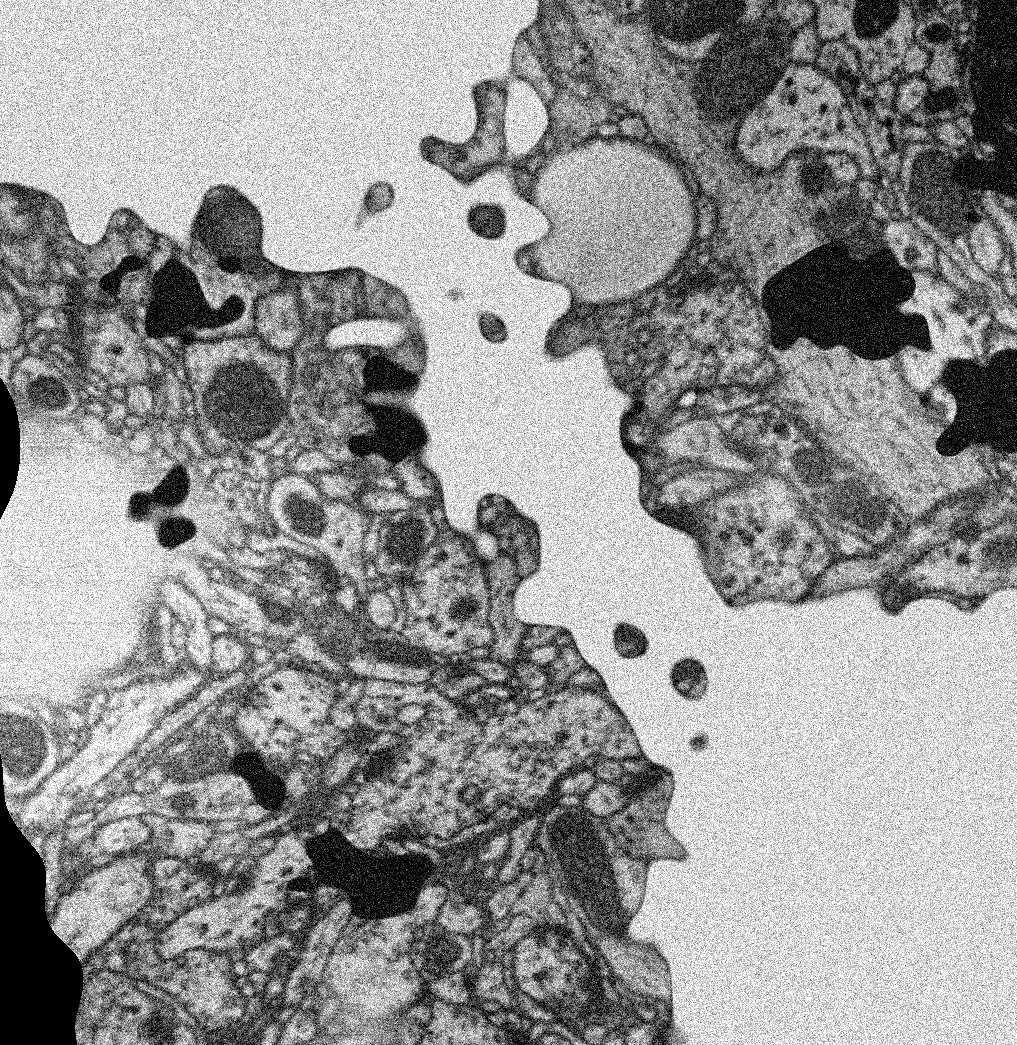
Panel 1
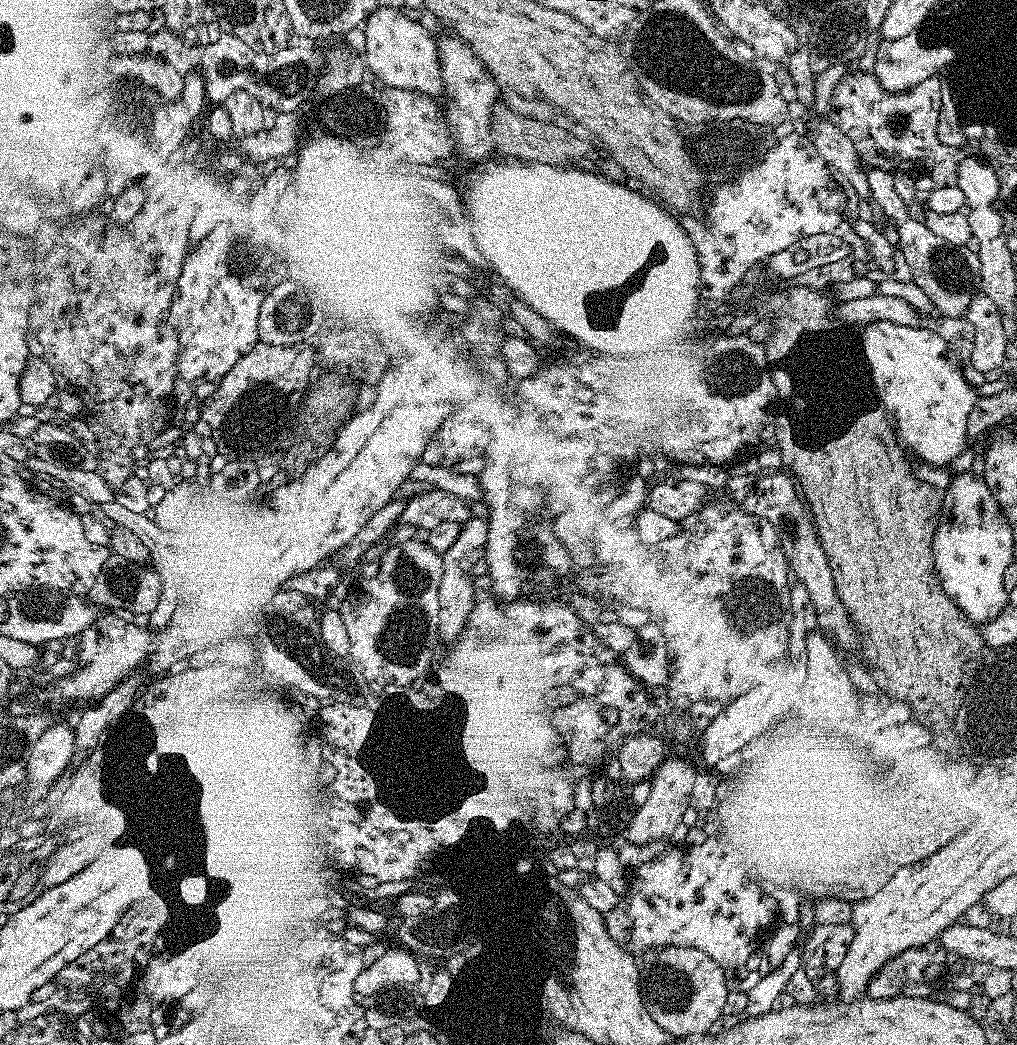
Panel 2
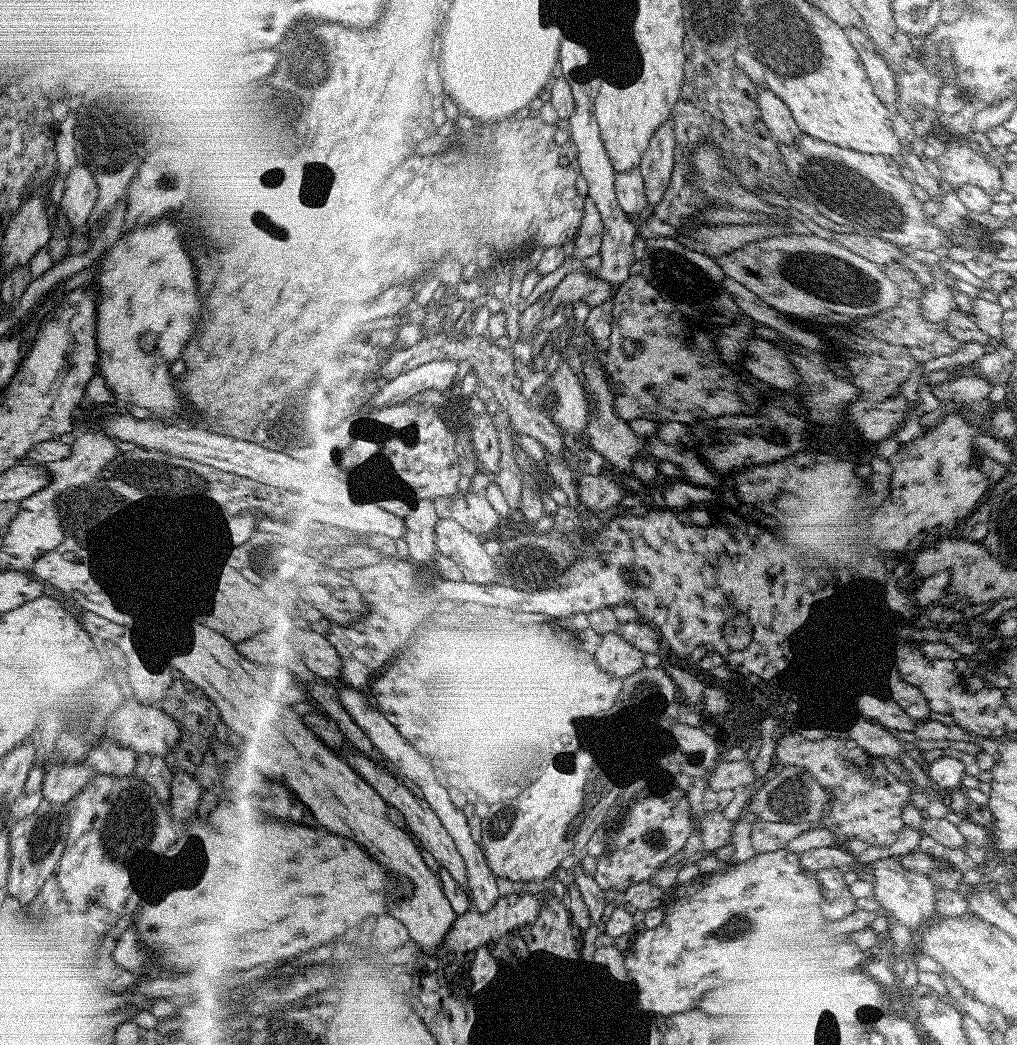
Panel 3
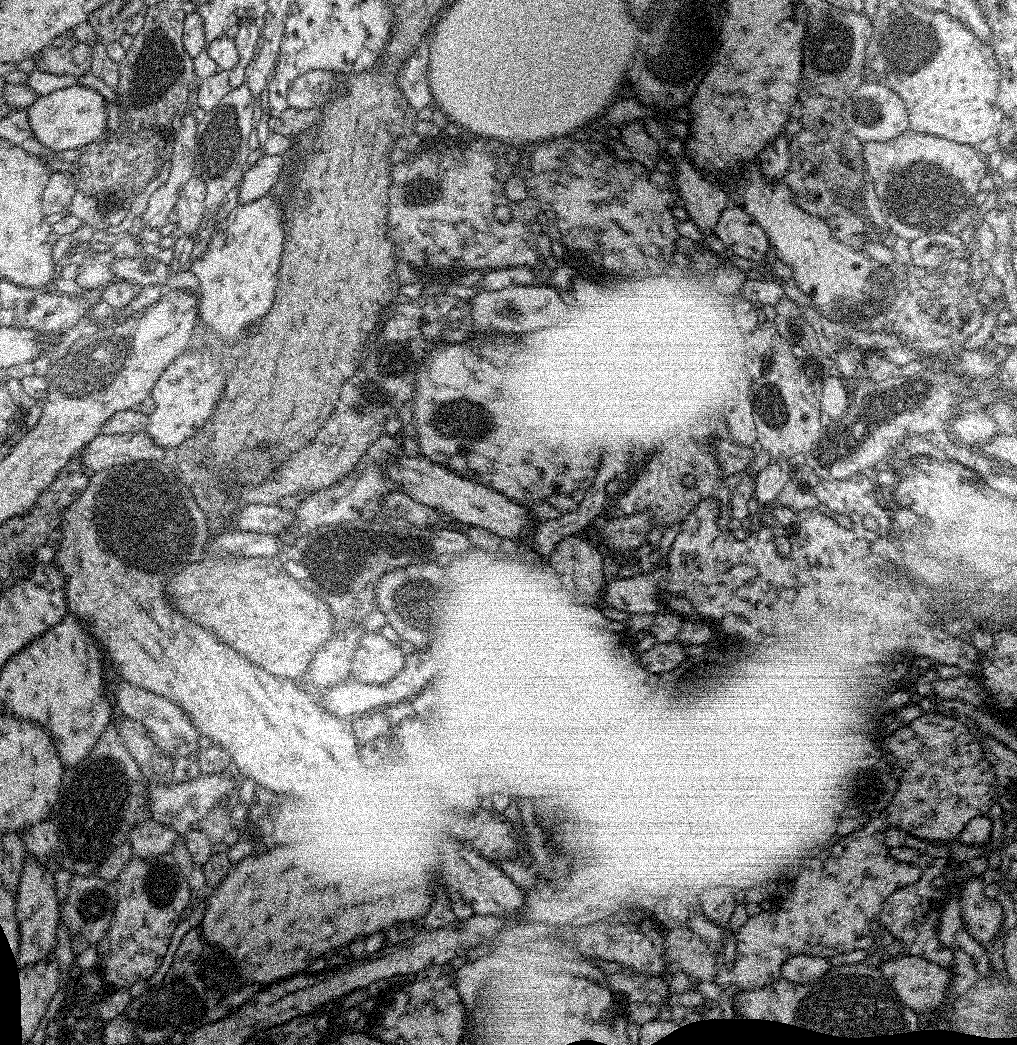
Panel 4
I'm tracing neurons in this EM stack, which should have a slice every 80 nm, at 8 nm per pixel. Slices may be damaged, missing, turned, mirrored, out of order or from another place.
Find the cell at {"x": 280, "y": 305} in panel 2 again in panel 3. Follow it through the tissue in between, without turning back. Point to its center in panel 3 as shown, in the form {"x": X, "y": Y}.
{"x": 777, "y": 119}

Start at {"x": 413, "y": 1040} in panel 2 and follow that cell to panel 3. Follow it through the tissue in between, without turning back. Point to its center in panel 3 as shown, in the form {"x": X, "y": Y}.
{"x": 716, "y": 830}

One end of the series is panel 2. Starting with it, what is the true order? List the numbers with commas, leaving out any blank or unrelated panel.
2, 4, 1, 3

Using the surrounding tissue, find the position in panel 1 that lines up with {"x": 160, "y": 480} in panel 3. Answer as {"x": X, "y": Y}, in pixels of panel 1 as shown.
{"x": 1015, "y": 549}

